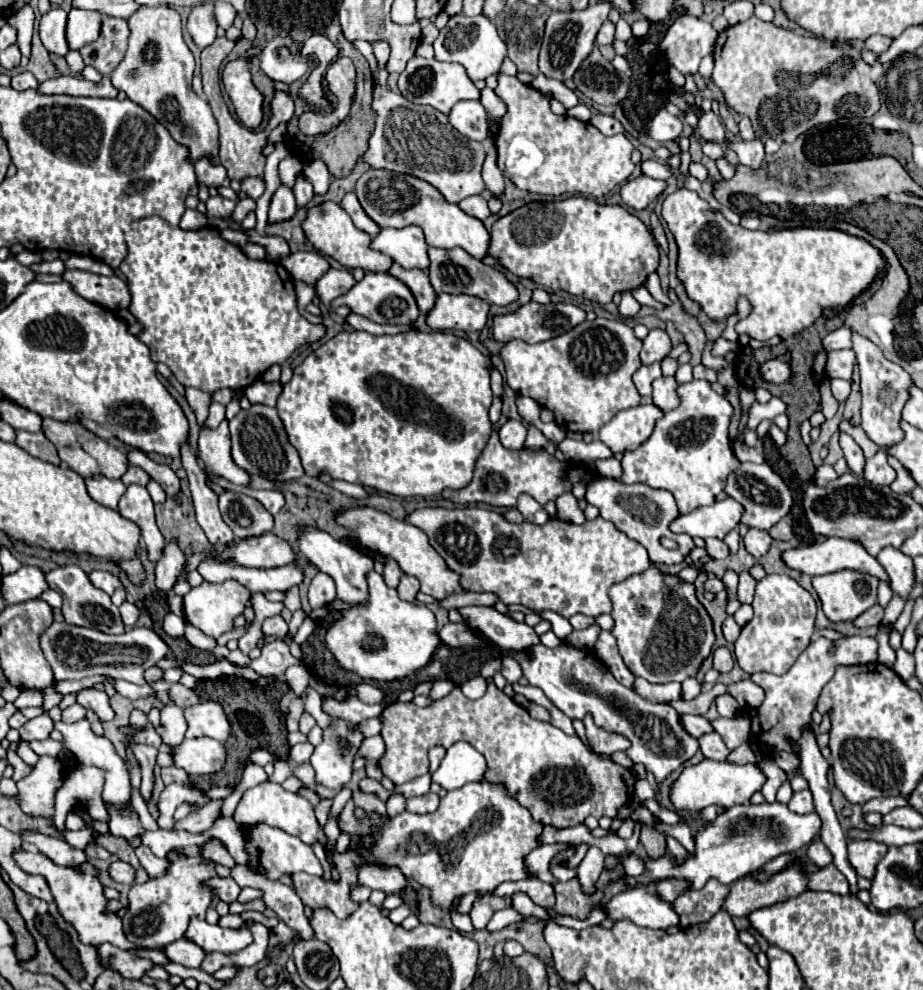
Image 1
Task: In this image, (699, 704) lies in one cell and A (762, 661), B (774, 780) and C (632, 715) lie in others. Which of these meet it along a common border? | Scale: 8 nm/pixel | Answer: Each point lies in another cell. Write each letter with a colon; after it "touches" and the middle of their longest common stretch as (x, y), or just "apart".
A: apart
B: apart
C: touches (673, 708)

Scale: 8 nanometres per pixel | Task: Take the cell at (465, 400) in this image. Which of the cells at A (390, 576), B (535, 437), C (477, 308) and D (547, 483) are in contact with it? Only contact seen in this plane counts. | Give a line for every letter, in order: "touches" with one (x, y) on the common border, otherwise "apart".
A: apart
B: apart
C: touches (445, 330)
D: touches (472, 470)

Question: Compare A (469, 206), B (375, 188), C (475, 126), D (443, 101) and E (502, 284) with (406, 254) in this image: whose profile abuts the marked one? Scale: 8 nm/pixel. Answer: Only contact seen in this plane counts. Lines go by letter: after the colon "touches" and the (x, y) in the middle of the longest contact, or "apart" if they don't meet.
A: apart
B: touches (406, 226)
C: apart
D: apart
E: touches (428, 258)

